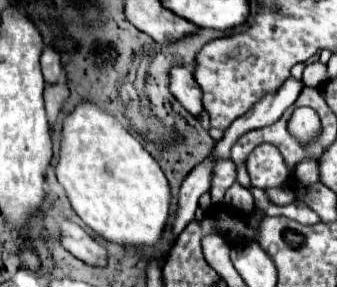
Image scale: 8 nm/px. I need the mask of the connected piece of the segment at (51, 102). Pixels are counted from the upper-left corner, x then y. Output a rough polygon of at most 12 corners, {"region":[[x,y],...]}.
{"region":[[64,82],[44,88],[44,102],[50,124],[56,122],[68,98]]}

